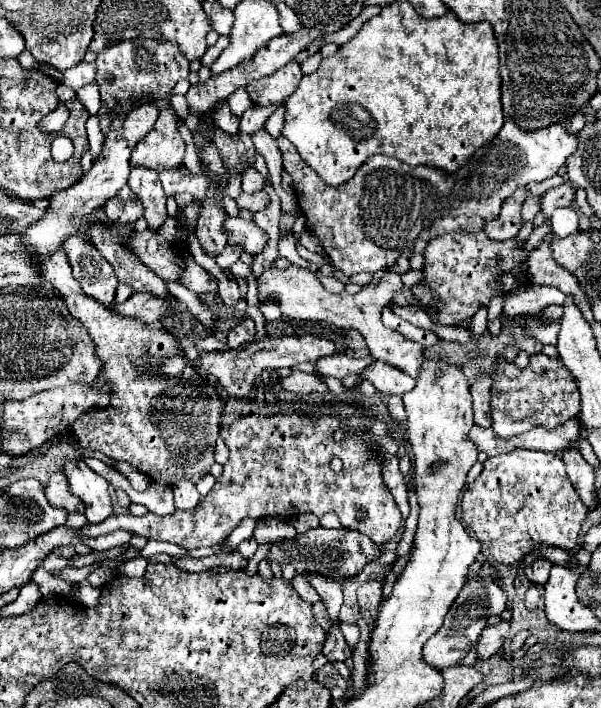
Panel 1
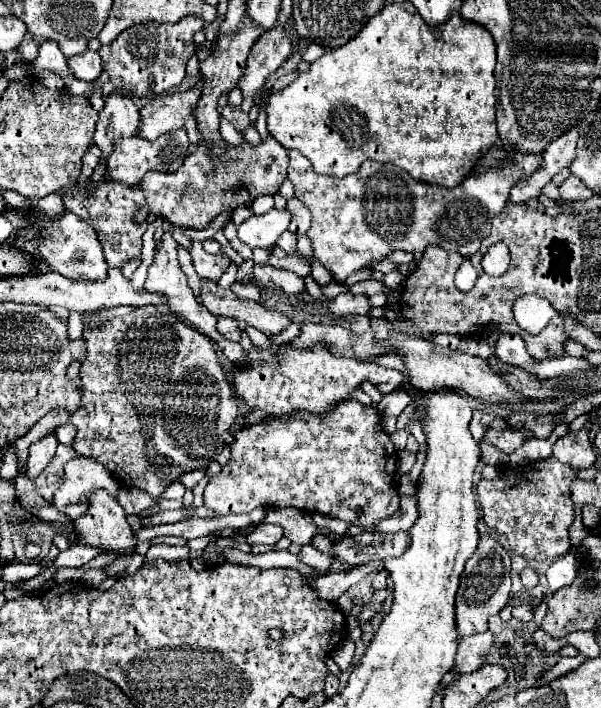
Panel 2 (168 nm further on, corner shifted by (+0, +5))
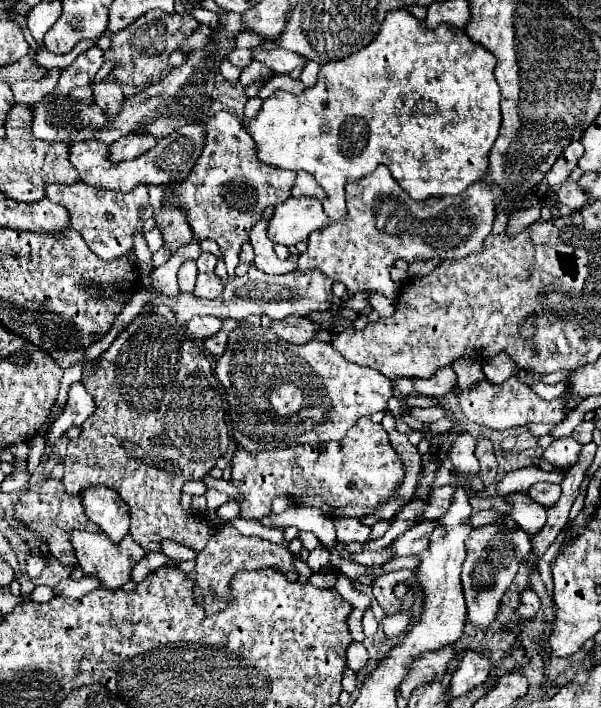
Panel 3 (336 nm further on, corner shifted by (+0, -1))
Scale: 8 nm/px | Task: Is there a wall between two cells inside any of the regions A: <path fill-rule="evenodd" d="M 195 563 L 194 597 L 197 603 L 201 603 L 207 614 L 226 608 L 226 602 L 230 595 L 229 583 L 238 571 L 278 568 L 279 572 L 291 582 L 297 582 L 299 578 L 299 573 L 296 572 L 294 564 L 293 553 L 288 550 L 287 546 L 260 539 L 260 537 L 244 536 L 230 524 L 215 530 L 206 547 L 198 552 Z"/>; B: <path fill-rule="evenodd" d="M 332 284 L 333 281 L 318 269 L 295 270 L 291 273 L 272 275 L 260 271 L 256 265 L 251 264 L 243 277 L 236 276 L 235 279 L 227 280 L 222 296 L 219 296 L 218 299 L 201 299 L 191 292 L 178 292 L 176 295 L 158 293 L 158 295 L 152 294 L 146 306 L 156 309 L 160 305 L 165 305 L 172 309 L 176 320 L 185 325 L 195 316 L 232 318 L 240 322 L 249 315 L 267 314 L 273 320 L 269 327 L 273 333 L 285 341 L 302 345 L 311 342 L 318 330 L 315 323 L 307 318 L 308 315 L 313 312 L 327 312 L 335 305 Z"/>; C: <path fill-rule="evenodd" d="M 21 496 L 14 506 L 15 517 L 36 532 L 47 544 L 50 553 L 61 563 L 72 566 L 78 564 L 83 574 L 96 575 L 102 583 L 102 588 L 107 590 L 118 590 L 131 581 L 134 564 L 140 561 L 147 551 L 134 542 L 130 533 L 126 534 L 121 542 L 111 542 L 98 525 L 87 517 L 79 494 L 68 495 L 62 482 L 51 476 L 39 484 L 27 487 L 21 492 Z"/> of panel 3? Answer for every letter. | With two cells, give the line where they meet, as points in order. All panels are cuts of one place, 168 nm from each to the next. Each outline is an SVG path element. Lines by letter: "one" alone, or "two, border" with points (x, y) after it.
A: one
B: two, border (306, 318), (291, 314), (287, 317), (273, 320)
C: two, border (100, 532), (74, 529), (70, 533), (69, 542), (78, 563)

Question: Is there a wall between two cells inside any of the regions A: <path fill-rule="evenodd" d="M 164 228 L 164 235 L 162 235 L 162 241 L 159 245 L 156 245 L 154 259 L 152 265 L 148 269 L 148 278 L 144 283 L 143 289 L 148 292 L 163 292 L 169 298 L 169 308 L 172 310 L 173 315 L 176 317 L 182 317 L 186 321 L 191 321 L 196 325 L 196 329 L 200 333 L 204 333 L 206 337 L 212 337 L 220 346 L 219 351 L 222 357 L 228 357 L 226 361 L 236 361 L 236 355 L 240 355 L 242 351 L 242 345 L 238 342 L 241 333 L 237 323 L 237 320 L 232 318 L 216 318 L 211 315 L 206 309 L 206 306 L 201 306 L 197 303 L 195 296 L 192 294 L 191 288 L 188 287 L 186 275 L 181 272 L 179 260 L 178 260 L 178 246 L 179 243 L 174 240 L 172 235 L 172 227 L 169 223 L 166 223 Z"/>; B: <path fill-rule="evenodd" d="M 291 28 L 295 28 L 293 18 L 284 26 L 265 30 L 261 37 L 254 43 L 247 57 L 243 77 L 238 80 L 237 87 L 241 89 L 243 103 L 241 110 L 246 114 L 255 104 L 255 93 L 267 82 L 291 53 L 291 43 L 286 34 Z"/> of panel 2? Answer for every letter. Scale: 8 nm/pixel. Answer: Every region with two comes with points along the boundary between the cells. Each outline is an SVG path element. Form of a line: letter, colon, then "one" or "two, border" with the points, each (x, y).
A: two, border (217, 318), (215, 328), (228, 340), (237, 342)
B: one

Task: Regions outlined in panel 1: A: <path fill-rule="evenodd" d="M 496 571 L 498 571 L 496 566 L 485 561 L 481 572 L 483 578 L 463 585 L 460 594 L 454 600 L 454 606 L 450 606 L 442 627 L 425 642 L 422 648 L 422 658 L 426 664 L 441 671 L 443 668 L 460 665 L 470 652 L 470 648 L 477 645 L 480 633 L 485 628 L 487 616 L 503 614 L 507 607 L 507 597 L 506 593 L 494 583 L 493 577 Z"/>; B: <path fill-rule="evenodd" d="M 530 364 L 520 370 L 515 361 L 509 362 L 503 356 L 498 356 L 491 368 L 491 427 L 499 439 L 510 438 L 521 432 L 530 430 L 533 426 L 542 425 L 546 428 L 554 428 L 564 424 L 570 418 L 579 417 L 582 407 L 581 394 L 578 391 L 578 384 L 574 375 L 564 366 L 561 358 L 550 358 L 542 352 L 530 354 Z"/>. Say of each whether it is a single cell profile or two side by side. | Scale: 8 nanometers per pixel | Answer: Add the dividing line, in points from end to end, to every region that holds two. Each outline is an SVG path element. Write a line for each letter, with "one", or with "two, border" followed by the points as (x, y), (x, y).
A: one
B: one

